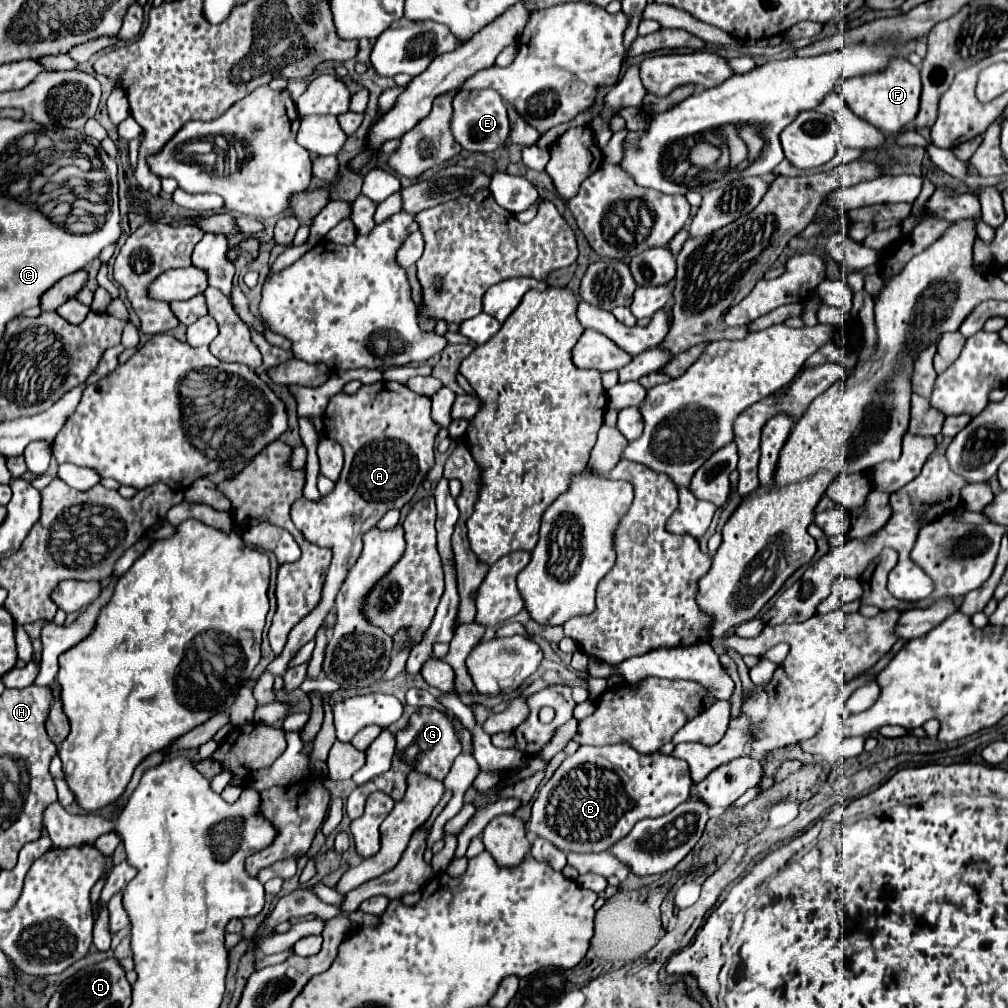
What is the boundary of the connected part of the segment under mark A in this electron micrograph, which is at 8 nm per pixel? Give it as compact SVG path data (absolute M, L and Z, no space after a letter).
M382 380L382 382L370 384L370 386L362 386L356 394L338 392L330 398L322 420L324 420L324 436L334 442L340 442L340 446L344 450L344 470L340 474L340 480L336 482L334 492L324 496L320 502L310 502L306 498L296 500L292 504L292 520L294 520L294 526L304 534L304 538L308 542L332 548L334 558L332 558L332 564L330 564L330 570L328 570L326 582L324 582L320 604L306 618L302 618L302 622L298 622L298 626L294 626L282 654L276 656L266 666L266 672L272 672L274 678L282 678L286 674L290 658L294 658L294 654L306 642L314 640L316 630L320 628L320 624L324 622L328 612L334 608L334 600L336 600L336 594L338 594L342 582L346 580L346 572L358 560L358 554L362 552L362 534L366 534L366 530L370 530L388 510L402 508L406 502L410 502L410 498L416 494L418 486L422 484L424 476L434 466L434 438L440 428L430 418L430 398L412 392L404 384Z

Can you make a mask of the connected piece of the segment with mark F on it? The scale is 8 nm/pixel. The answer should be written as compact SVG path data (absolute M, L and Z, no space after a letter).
M894 60L888 70L882 70L882 74L848 78L838 86L838 92L844 96L852 112L884 134L898 134L916 118L920 110L920 90L920 70L908 60Z

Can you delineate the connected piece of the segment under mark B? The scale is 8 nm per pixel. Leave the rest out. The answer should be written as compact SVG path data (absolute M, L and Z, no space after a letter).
M626 742L610 746L580 746L572 756L568 756L552 778L542 786L530 816L530 832L546 838L562 852L604 852L624 838L632 826L642 818L654 818L672 812L676 806L690 798L692 780L686 762L674 756L654 752L650 756L638 754Z

